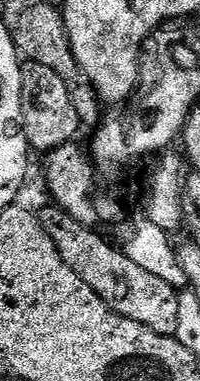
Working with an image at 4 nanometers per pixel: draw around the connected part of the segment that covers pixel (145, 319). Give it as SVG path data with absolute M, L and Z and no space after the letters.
M50 207L38 213L41 226L49 238L53 238L61 258L65 258L65 262L81 277L85 286L89 286L89 290L93 290L93 294L97 294L97 298L104 300L117 314L133 322L141 322L141 326L149 326L149 330L162 336L175 337L181 311L177 289L137 266L133 258L123 253L122 247L115 245L114 248L102 236L102 231L77 222L77 218L73 218L73 214L63 208Z

